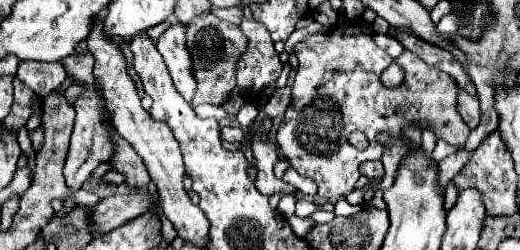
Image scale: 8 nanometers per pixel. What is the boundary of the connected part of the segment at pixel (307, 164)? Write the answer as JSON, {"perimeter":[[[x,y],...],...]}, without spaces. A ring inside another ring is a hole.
{"perimeter":[[[336,24],[330,30],[328,42],[314,48],[308,48],[304,42],[296,44],[296,56],[300,66],[294,78],[290,106],[276,132],[276,142],[298,174],[316,180],[321,197],[340,197],[354,188],[360,178],[360,164],[382,158],[384,146],[378,142],[378,134],[382,132],[402,138],[402,126],[416,122],[420,128],[430,126],[438,138],[452,146],[464,146],[470,134],[470,128],[456,110],[456,82],[442,70],[422,62],[416,54],[404,50],[396,58],[406,70],[404,82],[398,88],[382,86],[380,72],[392,58],[376,46],[372,32],[358,24]],[[354,130],[366,134],[370,142],[366,150],[356,150],[348,142]]]}

